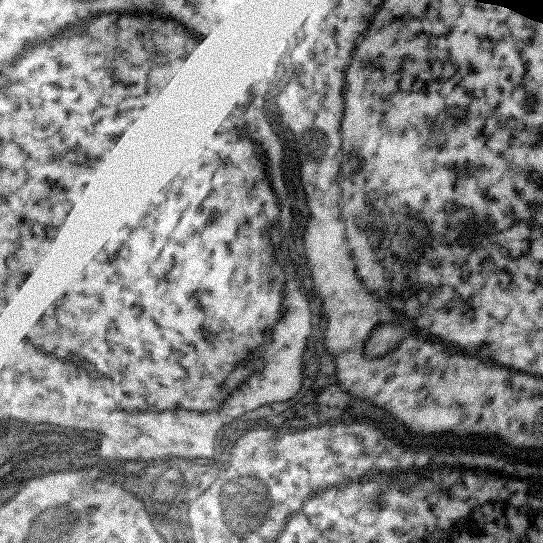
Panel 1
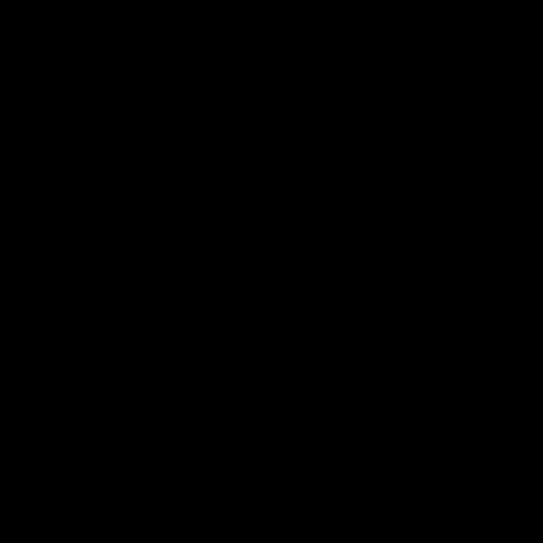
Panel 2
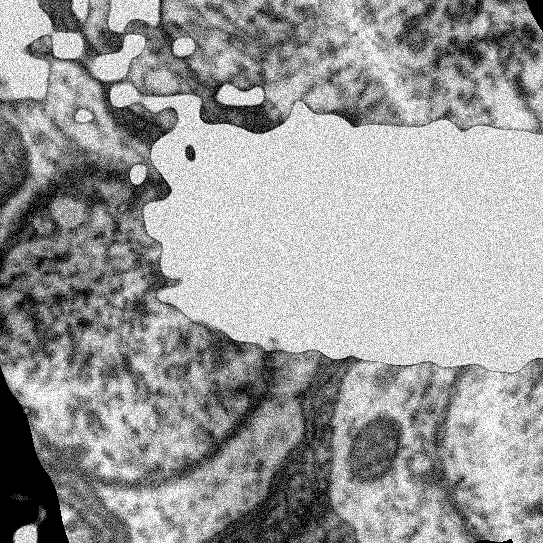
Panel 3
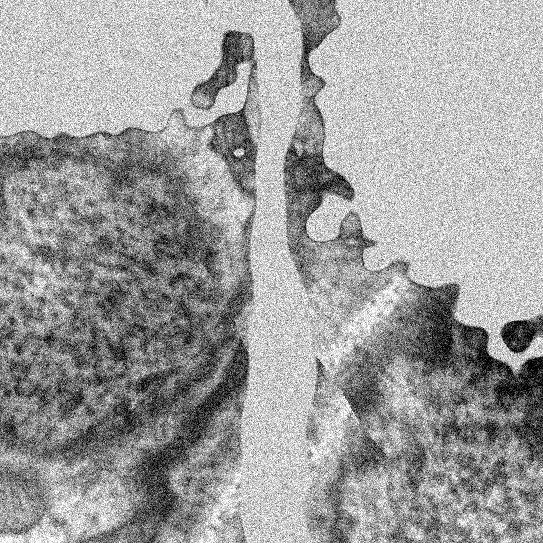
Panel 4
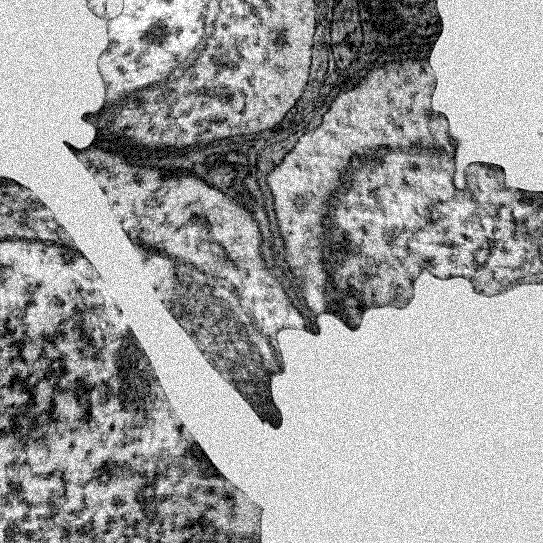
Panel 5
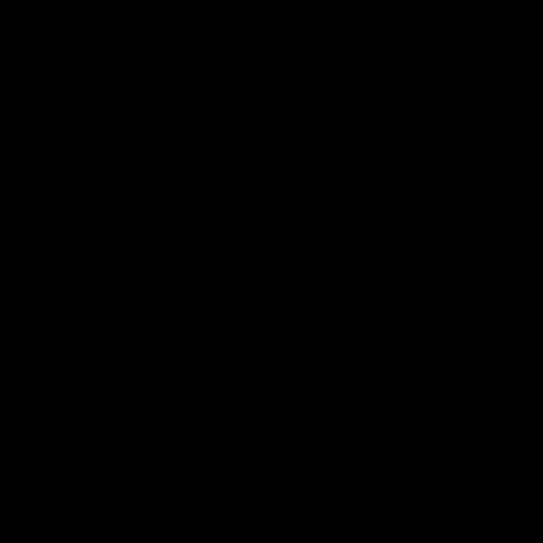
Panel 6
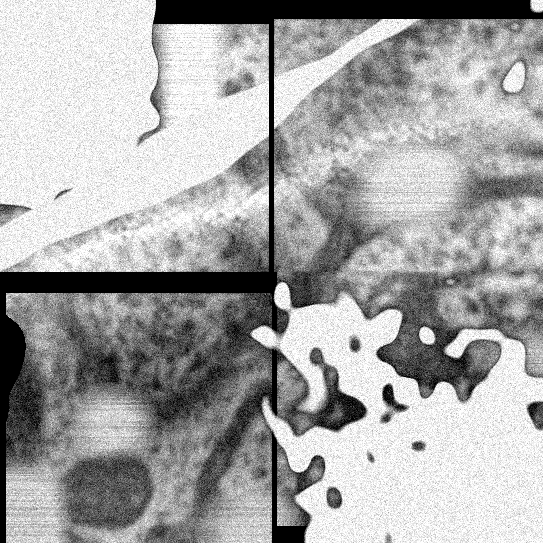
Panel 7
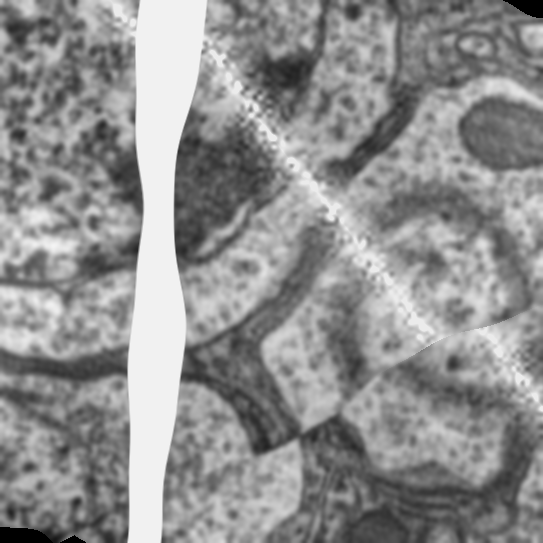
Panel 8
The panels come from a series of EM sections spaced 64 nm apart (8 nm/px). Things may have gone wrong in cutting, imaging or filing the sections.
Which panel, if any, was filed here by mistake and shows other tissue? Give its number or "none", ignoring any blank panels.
none

